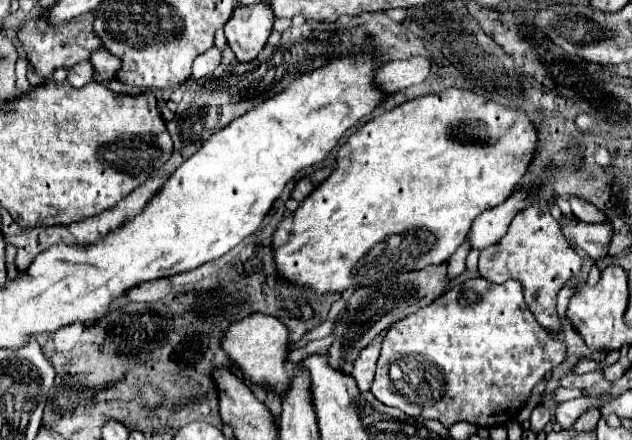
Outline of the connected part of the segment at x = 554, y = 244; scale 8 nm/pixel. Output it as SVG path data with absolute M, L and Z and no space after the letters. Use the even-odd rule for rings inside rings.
M535 204L523 210L523 214L511 222L511 230L507 230L501 242L479 254L479 274L485 280L493 284L501 284L509 278L523 282L525 300L535 314L537 324L551 334L561 332L561 320L557 316L557 294L569 280L579 276L579 272L581 256L567 244L559 222L543 204Z

